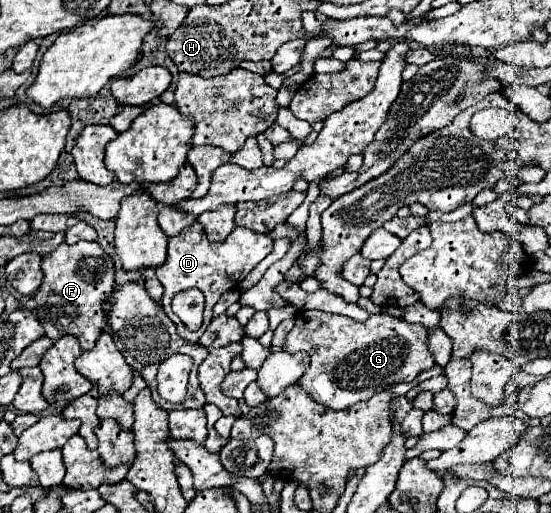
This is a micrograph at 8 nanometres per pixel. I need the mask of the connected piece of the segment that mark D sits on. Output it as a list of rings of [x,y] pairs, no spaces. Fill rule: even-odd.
[[[194,221],[194,225],[190,225],[190,229],[184,229],[178,237],[170,239],[168,257],[156,269],[156,275],[158,275],[158,281],[164,287],[162,307],[164,307],[166,315],[174,321],[178,333],[182,333],[184,341],[198,343],[198,339],[202,337],[202,333],[206,331],[206,327],[208,327],[208,323],[212,319],[212,309],[218,303],[220,295],[230,291],[230,289],[236,289],[240,277],[244,279],[266,255],[272,253],[272,245],[274,245],[272,237],[258,235],[258,233],[254,233],[250,229],[242,229],[242,227],[236,227],[236,231],[226,237],[226,241],[212,243],[212,241],[208,241],[208,237],[206,237],[206,233],[204,233],[204,229],[202,229],[202,225],[198,221]],[[186,289],[200,289],[204,293],[204,299],[206,299],[203,322],[198,331],[188,331],[182,325],[182,321],[172,313],[172,307],[170,307],[172,297],[176,293],[180,293],[180,291],[186,291]]]

